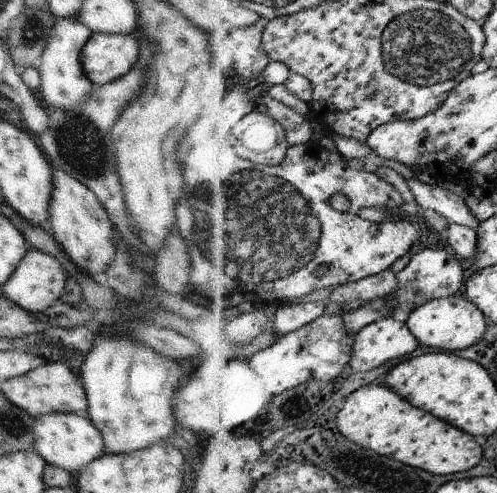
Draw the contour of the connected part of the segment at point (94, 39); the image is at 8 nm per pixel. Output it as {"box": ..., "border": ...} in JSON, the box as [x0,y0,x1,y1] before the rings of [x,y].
{"box":[80,32,139,87],"border":[[[93,32],[80,53],[83,71],[93,82],[93,87],[104,86],[124,76],[138,57],[139,42],[132,33]]]}

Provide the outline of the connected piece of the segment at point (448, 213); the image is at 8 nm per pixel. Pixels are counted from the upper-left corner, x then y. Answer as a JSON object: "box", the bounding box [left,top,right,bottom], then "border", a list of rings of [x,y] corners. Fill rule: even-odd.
{"box":[409,176,480,230],"border":[[[416,176],[410,179],[409,183],[424,210],[428,208],[434,209],[445,216],[450,224],[460,223],[474,230],[480,224],[470,212],[469,206],[466,206],[463,195],[458,196],[454,192],[444,190],[437,183],[425,183]]]}

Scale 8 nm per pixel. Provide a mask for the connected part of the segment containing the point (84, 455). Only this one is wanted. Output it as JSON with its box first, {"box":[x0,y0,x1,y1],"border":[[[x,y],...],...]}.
{"box":[32,413,105,472],"border":[[[52,413],[37,416],[33,424],[34,442],[32,448],[47,462],[68,472],[82,472],[93,460],[105,452],[103,434],[88,418],[76,413]]]}

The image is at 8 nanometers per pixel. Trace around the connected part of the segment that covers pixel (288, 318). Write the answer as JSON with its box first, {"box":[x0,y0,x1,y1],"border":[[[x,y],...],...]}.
{"box":[274,302,326,342],"border":[[[326,302],[280,306],[274,322],[274,338],[276,342],[287,337],[291,332],[304,328],[308,323],[320,318],[326,312]]]}

